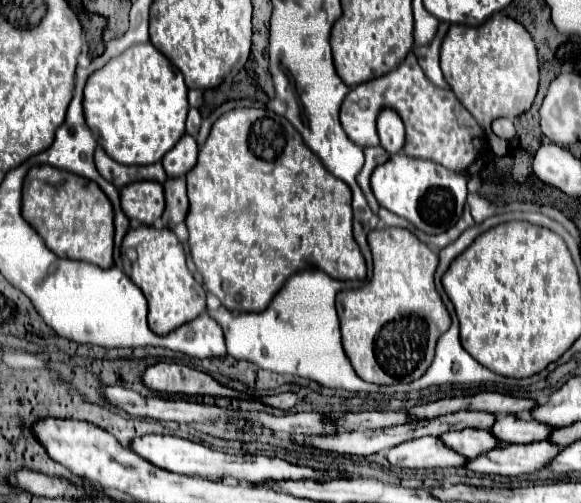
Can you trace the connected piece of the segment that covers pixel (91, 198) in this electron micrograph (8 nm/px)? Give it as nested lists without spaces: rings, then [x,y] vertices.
[[[36,165],[28,171],[22,189],[22,217],[58,257],[86,261],[104,269],[112,267],[114,213],[96,183],[52,165]]]

